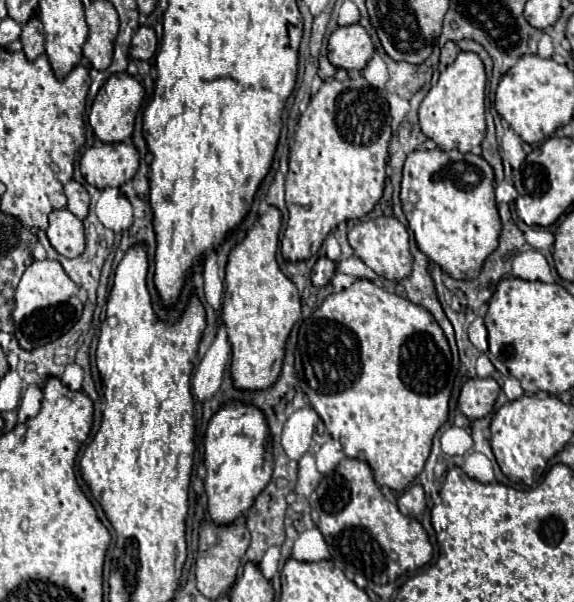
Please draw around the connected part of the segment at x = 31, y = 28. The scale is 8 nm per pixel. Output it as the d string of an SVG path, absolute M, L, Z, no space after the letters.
M30 18L22 26L22 44L24 44L24 54L28 60L36 60L40 54L44 54L44 32L42 32L42 22L38 18Z

